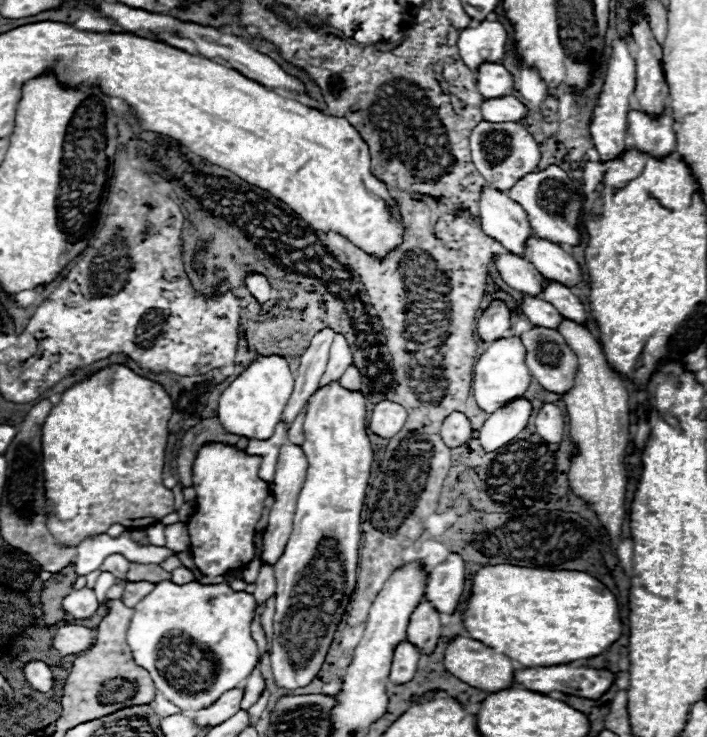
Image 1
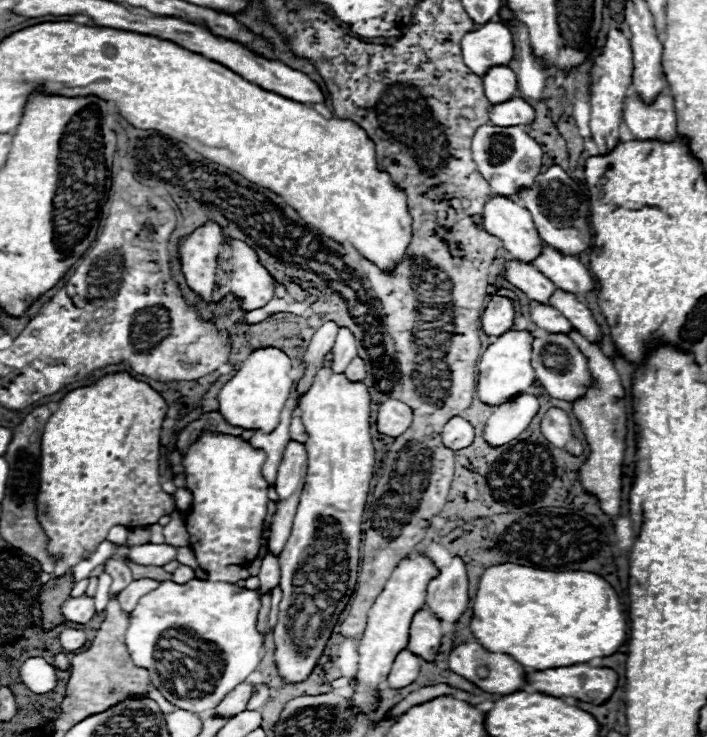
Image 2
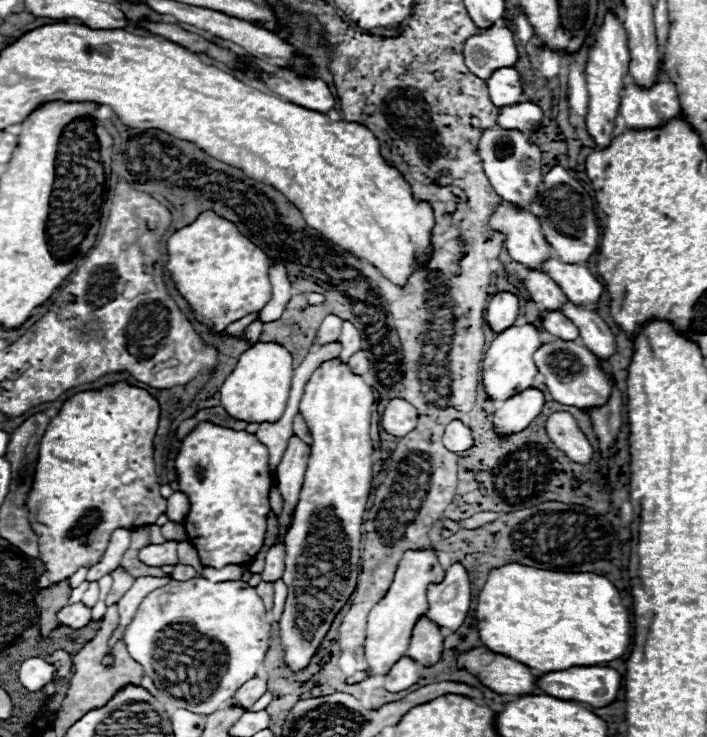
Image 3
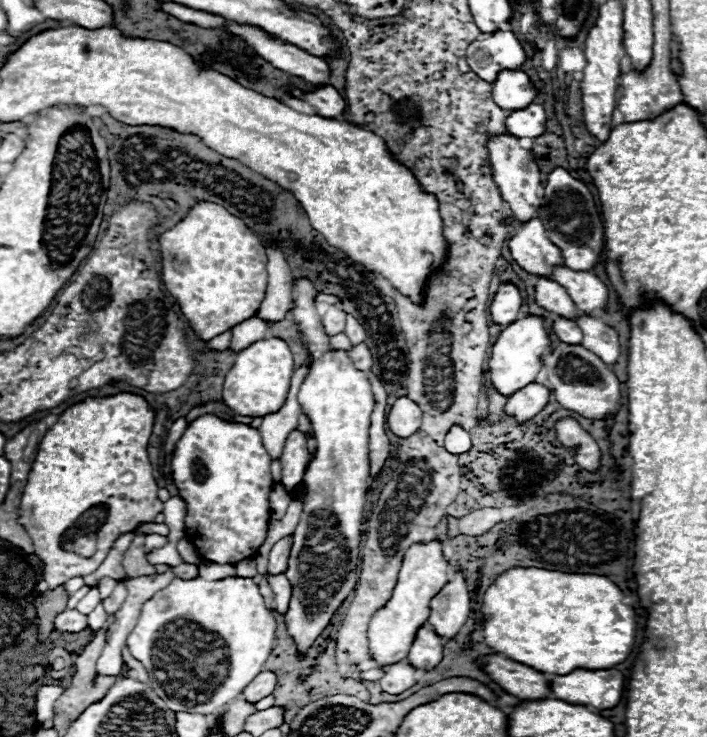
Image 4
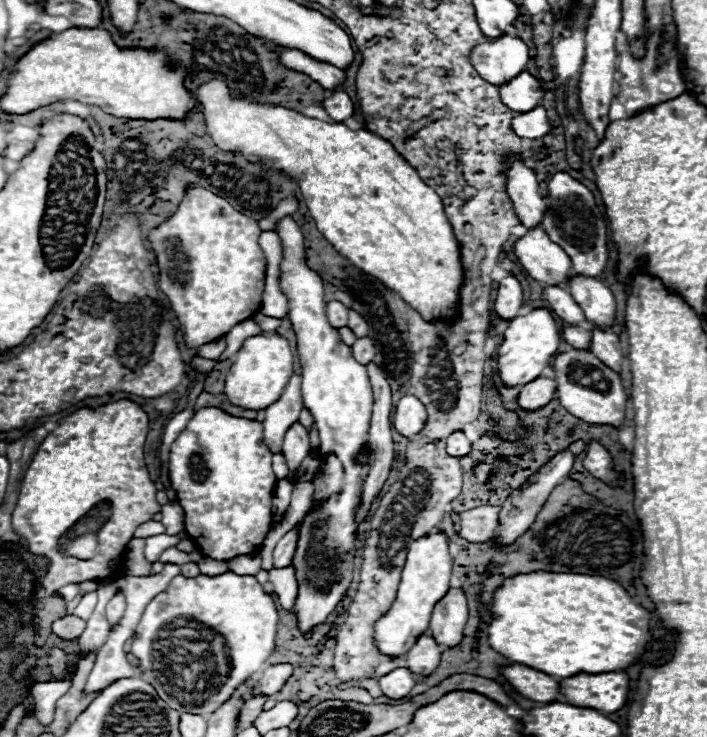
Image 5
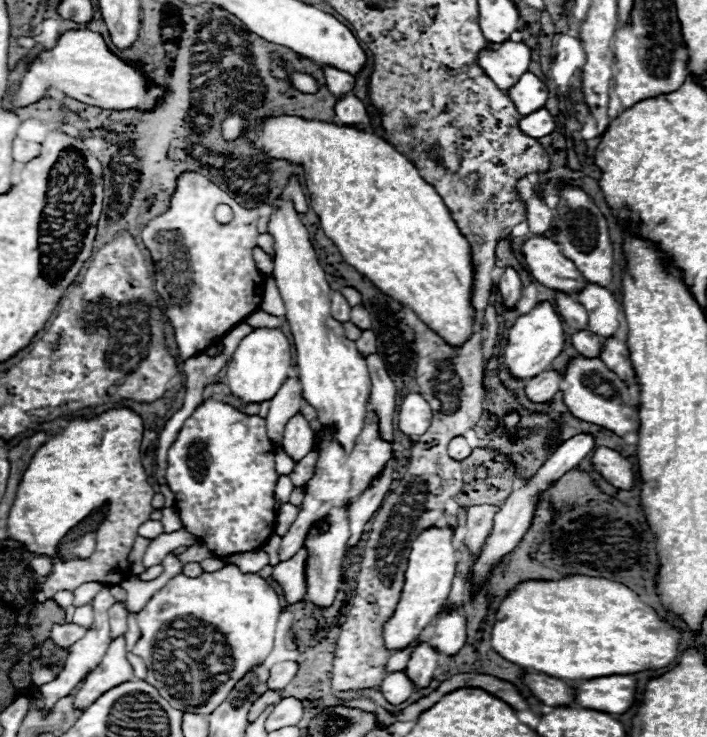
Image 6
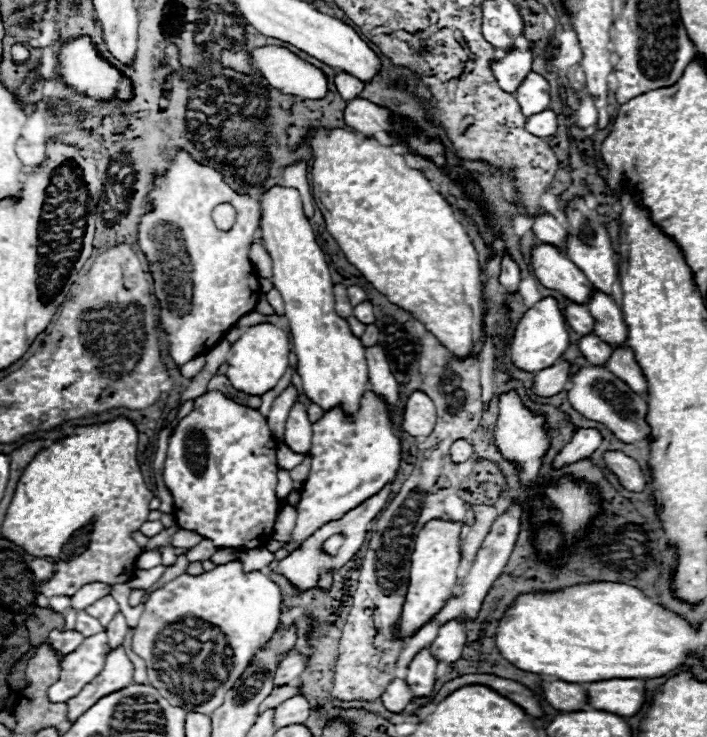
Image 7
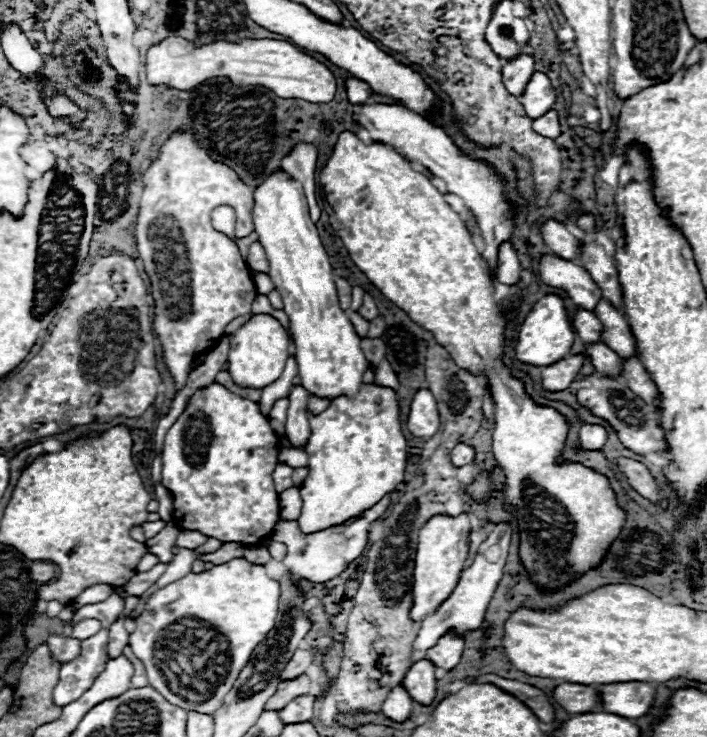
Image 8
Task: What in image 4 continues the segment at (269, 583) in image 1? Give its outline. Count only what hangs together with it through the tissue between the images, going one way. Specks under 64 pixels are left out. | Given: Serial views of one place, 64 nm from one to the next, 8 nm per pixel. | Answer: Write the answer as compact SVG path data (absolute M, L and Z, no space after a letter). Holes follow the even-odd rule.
M286 536L274 544L274 548L270 552L270 564L268 564L270 574L278 574L288 568L290 548L292 548L292 536Z

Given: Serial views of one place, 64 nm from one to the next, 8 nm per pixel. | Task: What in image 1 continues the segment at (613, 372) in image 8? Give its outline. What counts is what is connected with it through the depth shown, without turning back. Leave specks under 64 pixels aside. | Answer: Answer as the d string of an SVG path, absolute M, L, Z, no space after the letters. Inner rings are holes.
M524 296L522 312L528 316L528 320L532 324L542 326L542 328L554 328L554 330L558 330L558 324L562 322L562 314L552 304L548 304L542 298Z

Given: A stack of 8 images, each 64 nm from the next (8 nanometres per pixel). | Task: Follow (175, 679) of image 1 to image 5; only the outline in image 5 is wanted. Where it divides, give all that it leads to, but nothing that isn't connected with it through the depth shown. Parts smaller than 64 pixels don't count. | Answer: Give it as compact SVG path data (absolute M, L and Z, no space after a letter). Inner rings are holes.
M232 570L218 576L196 576L186 578L178 574L164 592L154 596L148 602L146 610L138 622L138 638L132 644L132 654L140 658L144 666L144 680L150 682L158 696L178 712L200 712L212 714L220 708L232 692L246 682L254 672L262 668L266 658L270 656L276 640L276 624L278 624L278 608L270 594L262 590L262 584L254 576L238 576ZM176 618L188 618L204 624L206 628L170 628L166 634L158 634L164 624L174 622Z

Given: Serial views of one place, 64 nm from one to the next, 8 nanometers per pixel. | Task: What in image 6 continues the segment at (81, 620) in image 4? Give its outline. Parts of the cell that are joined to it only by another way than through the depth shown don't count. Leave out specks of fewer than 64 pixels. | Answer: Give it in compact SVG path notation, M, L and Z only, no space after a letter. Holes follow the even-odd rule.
M54 624L52 626L52 632L50 632L50 638L54 640L54 644L58 648L70 648L72 644L76 644L82 636L84 636L84 628L78 626L78 624Z

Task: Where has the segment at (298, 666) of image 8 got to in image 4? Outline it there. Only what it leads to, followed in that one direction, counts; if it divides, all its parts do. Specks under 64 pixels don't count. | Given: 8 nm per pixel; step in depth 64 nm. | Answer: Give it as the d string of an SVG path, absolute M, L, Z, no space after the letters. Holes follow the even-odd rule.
M270 670L260 672L260 674L244 688L246 700L248 700L248 702L258 702L260 698L270 696L270 694L274 692L274 688L276 688L276 682L278 682L278 678L276 678L274 672L270 672Z

